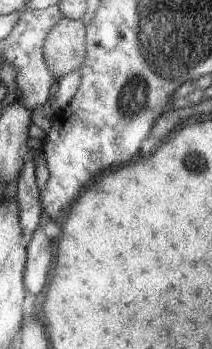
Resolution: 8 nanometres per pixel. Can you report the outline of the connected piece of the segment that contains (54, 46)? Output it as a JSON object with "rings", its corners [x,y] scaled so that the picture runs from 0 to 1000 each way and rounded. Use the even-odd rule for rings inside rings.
{"rings":[[[288,49],[198,120],[203,178],[259,232],[354,203],[401,160],[401,74],[382,54]]]}

